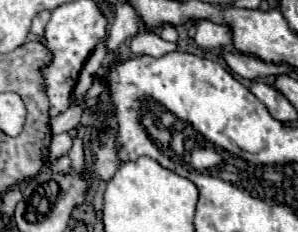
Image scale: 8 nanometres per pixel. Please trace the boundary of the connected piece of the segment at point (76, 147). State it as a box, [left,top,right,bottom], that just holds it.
[69,138,85,174]

